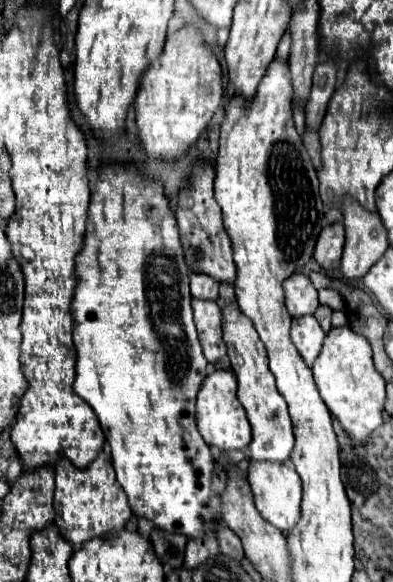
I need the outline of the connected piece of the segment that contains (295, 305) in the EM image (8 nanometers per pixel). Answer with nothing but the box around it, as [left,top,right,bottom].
[282,273,320,317]

